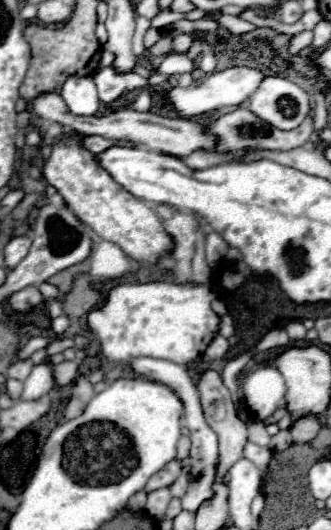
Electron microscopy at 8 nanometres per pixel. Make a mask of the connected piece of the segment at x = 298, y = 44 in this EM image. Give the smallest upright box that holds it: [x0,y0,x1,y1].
[288,31,312,55]

